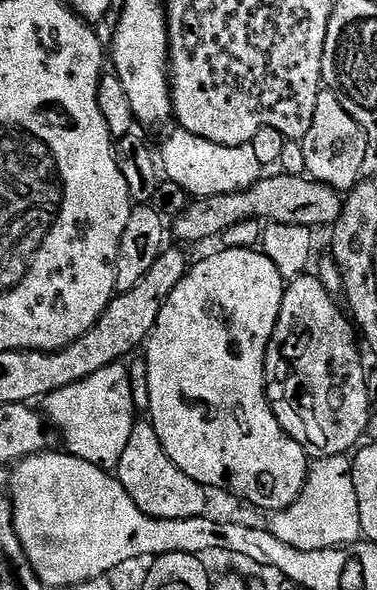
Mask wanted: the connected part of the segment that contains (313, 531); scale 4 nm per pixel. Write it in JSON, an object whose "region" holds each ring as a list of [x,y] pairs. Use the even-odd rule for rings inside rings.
{"region":[[[348,454],[317,457],[309,465],[308,478],[304,481],[298,500],[271,515],[270,529],[274,536],[278,536],[278,540],[282,540],[282,544],[290,544],[306,552],[351,546],[361,541],[358,492],[354,492],[352,458]]]}

